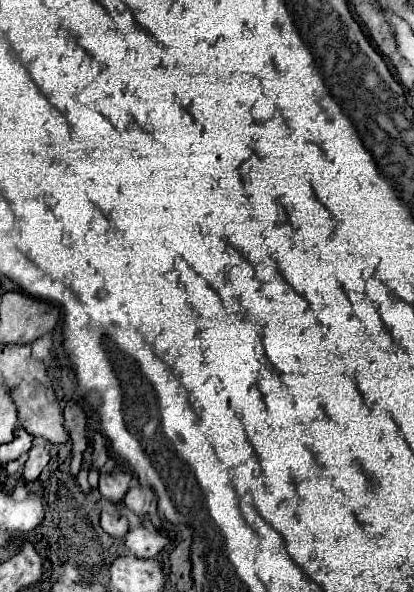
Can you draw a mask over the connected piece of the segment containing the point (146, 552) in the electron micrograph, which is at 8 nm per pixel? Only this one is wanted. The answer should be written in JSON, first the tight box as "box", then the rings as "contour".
{"box":[126,526,168,558],"contour":[[[136,526],[126,534],[126,548],[138,558],[154,558],[166,544],[168,538],[146,526]]]}

